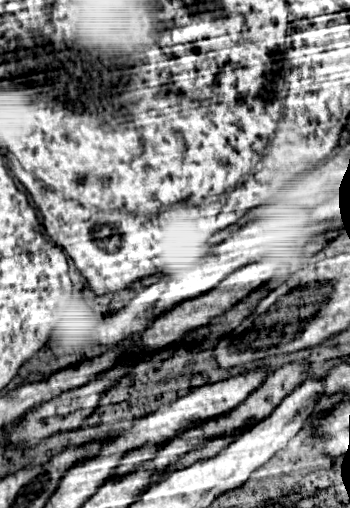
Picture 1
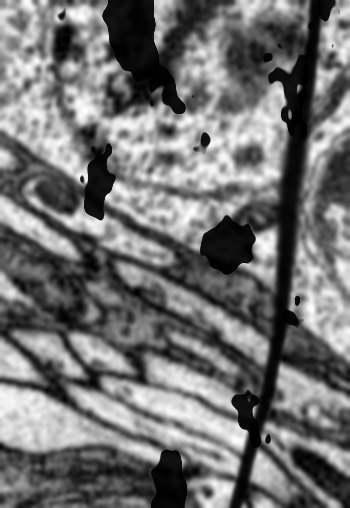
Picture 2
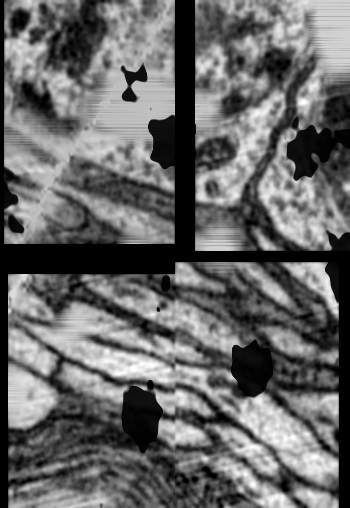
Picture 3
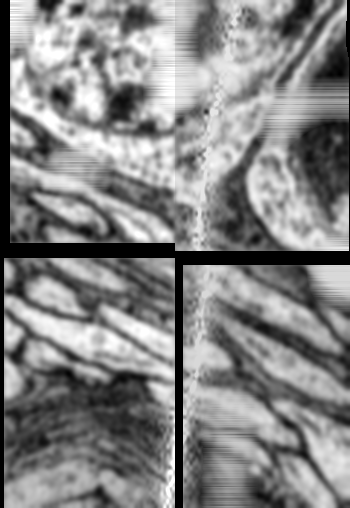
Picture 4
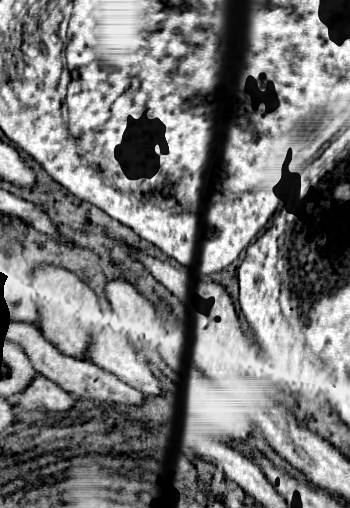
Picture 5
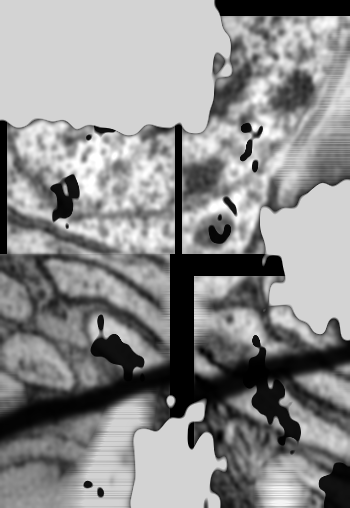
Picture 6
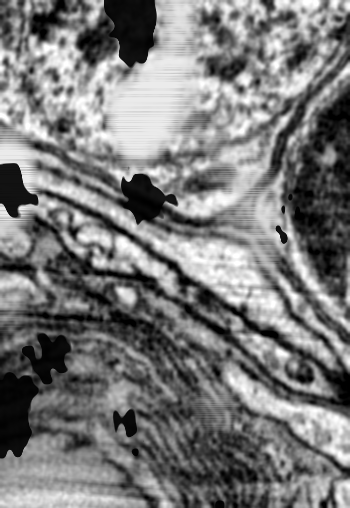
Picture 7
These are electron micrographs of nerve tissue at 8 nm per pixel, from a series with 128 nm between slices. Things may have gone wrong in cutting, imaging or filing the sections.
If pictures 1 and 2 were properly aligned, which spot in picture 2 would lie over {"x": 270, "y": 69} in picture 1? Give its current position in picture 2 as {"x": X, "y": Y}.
{"x": 75, "y": 52}

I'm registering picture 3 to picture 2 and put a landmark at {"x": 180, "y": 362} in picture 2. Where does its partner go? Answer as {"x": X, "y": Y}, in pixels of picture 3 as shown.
{"x": 148, "y": 323}

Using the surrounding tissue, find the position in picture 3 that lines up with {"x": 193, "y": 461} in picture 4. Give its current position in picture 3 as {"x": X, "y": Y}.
{"x": 178, "y": 470}

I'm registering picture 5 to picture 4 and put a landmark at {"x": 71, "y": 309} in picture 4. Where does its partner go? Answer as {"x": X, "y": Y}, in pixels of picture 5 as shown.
{"x": 118, "y": 366}

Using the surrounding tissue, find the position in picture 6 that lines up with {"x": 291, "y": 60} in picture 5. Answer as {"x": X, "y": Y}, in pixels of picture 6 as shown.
{"x": 267, "y": 45}

